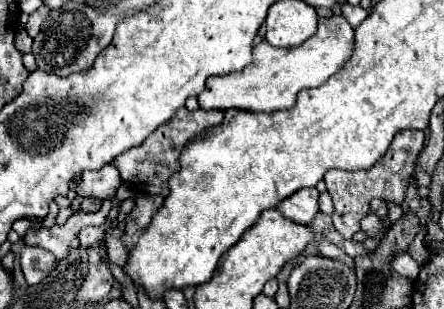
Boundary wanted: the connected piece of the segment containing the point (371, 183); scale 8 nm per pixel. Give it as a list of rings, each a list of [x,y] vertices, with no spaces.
[[[401,130],[395,134],[389,154],[381,158],[373,168],[369,170],[357,170],[357,172],[345,172],[345,170],[329,170],[325,174],[325,184],[327,192],[333,198],[335,212],[333,212],[333,224],[337,232],[343,238],[353,238],[355,232],[359,232],[359,222],[369,214],[369,202],[373,198],[383,198],[393,204],[403,204],[407,186],[413,178],[413,168],[415,168],[415,158],[423,150],[425,136],[421,130]]]

